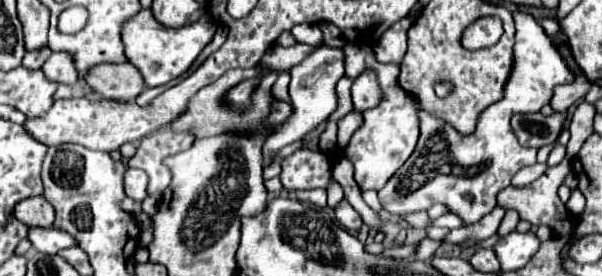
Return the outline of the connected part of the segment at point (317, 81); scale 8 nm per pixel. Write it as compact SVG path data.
M325 46L323 50L313 52L311 56L305 58L305 62L297 64L291 68L291 84L289 84L289 96L291 96L291 104L293 104L293 116L279 126L279 130L275 134L271 134L265 144L263 144L263 156L267 160L275 158L275 154L295 142L305 138L317 124L321 124L323 120L327 120L335 110L337 110L337 94L335 94L335 84L337 80L345 74L345 66L343 66L343 50L341 48L331 48Z

